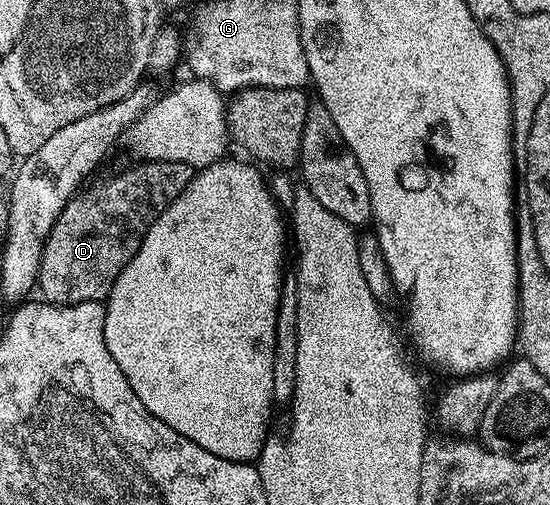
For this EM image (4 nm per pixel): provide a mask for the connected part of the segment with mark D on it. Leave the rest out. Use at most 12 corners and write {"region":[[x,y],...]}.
{"region":[[141,161],[54,220],[38,294],[104,302],[194,173]]}

